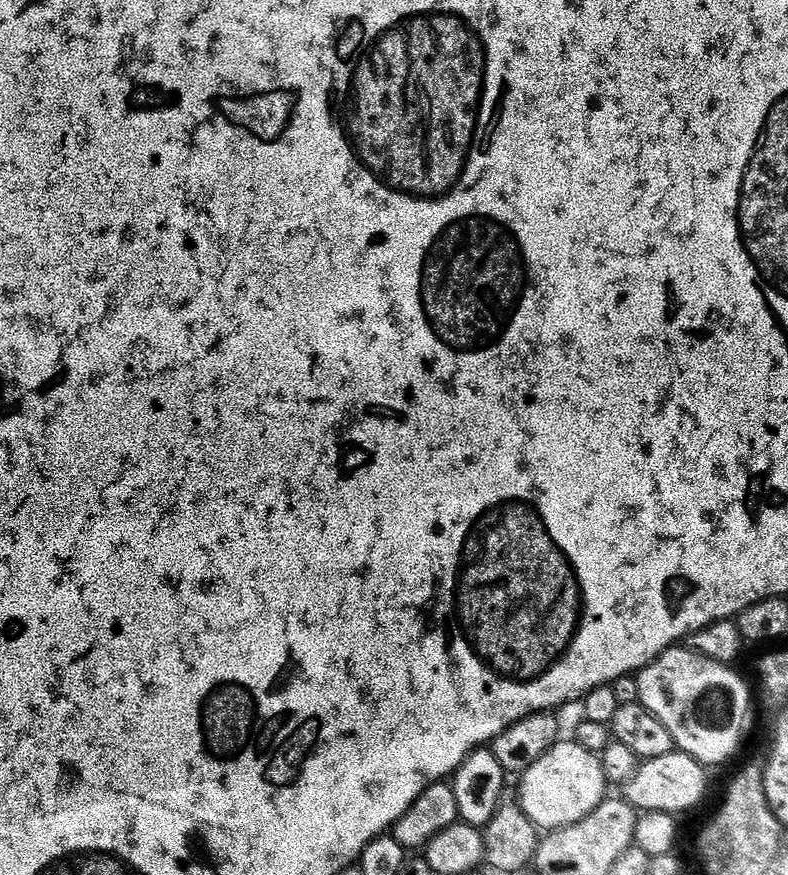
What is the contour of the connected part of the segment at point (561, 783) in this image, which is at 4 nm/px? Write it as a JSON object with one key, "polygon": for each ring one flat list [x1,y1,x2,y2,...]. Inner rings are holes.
{"polygon":[[564,738,523,774,518,784,519,804,538,829,561,829,582,822,595,811,605,799,607,788,601,757]]}

